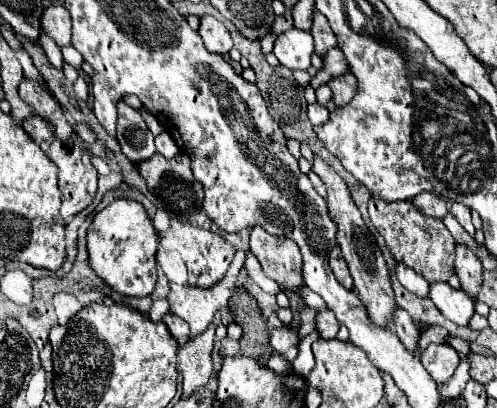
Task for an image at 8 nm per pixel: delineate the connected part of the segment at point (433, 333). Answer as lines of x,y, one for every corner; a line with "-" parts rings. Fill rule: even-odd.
432,326
425,330
421,334
418,342
420,353
424,351
430,343
443,344
448,343
449,333
448,331
440,326

